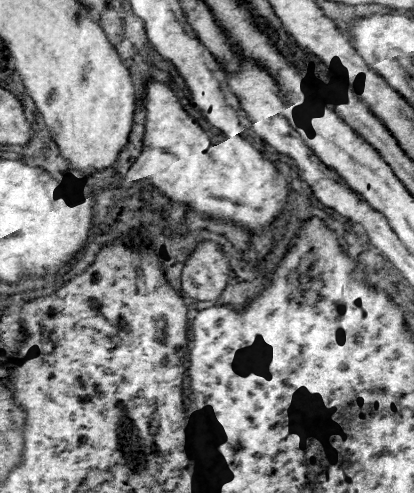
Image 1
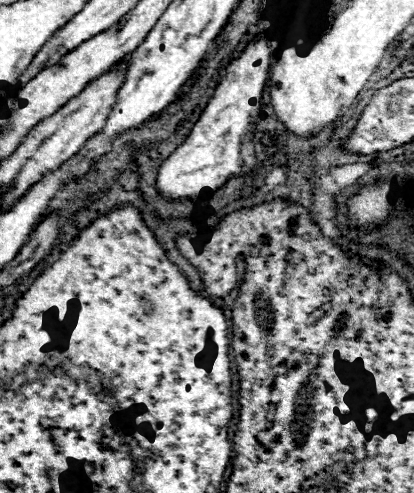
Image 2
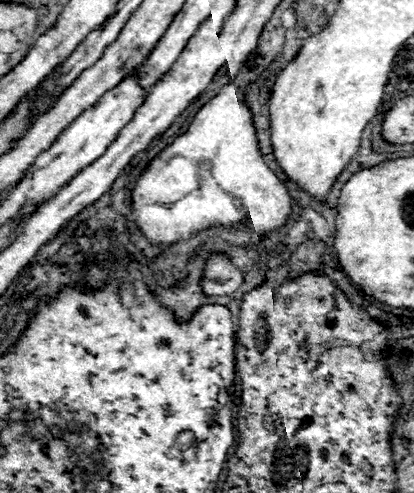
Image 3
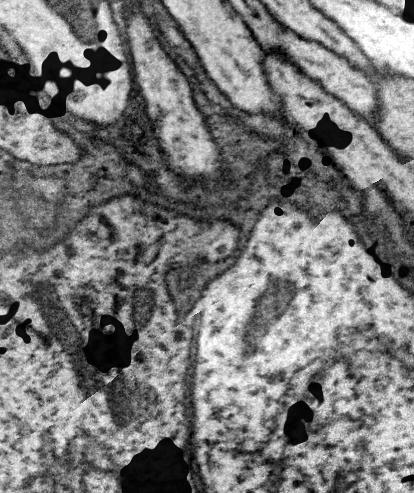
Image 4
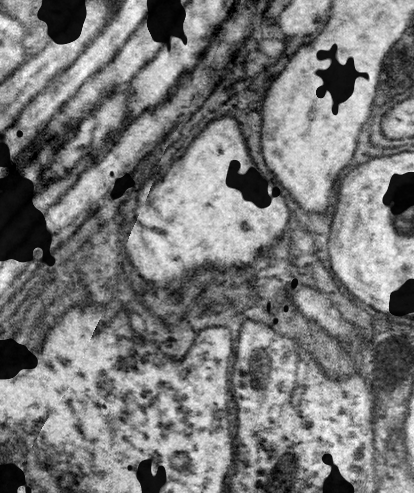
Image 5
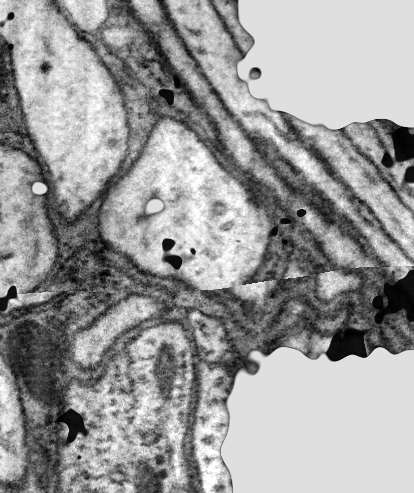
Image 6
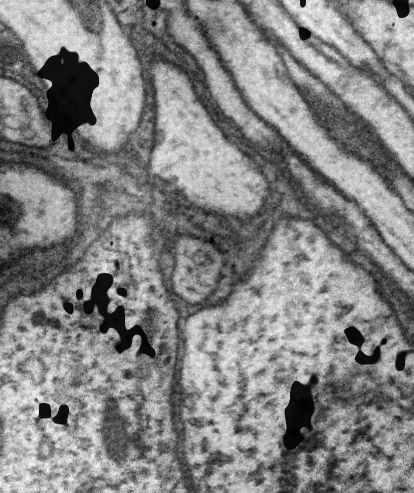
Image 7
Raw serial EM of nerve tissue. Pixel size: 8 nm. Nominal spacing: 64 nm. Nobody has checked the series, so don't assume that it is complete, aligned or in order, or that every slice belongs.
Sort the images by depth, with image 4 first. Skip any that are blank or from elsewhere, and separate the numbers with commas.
4, 2, 7, 1, 3, 5, 6

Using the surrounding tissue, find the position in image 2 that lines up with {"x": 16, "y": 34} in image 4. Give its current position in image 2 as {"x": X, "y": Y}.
{"x": 388, "y": 28}

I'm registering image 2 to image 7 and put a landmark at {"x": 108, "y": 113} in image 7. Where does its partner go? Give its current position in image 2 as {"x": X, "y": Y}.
{"x": 305, "y": 113}

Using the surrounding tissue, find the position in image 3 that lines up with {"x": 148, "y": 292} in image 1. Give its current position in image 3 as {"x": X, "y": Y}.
{"x": 279, "y": 309}

